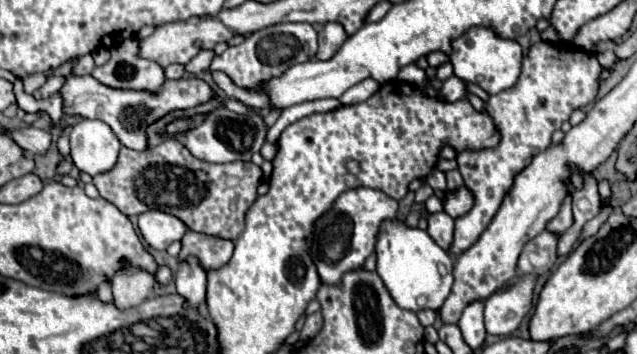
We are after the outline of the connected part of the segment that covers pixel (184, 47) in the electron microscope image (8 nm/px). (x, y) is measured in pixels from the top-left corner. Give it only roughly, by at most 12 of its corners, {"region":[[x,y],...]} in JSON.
{"region":[[215,16],[163,24],[141,40],[141,56],[187,64],[233,30]]}

